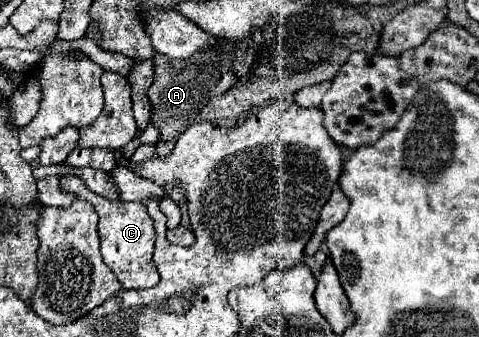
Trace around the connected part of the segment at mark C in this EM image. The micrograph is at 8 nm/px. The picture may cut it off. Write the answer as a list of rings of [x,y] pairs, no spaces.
[[[65,175],[61,177],[61,189],[65,193],[75,195],[77,199],[89,201],[99,215],[99,235],[101,235],[101,257],[105,265],[115,273],[123,289],[145,289],[155,287],[159,283],[159,273],[153,265],[153,245],[155,245],[155,229],[153,221],[147,215],[143,203],[125,203],[125,201],[103,201],[103,197],[95,195],[87,189],[81,177]]]

